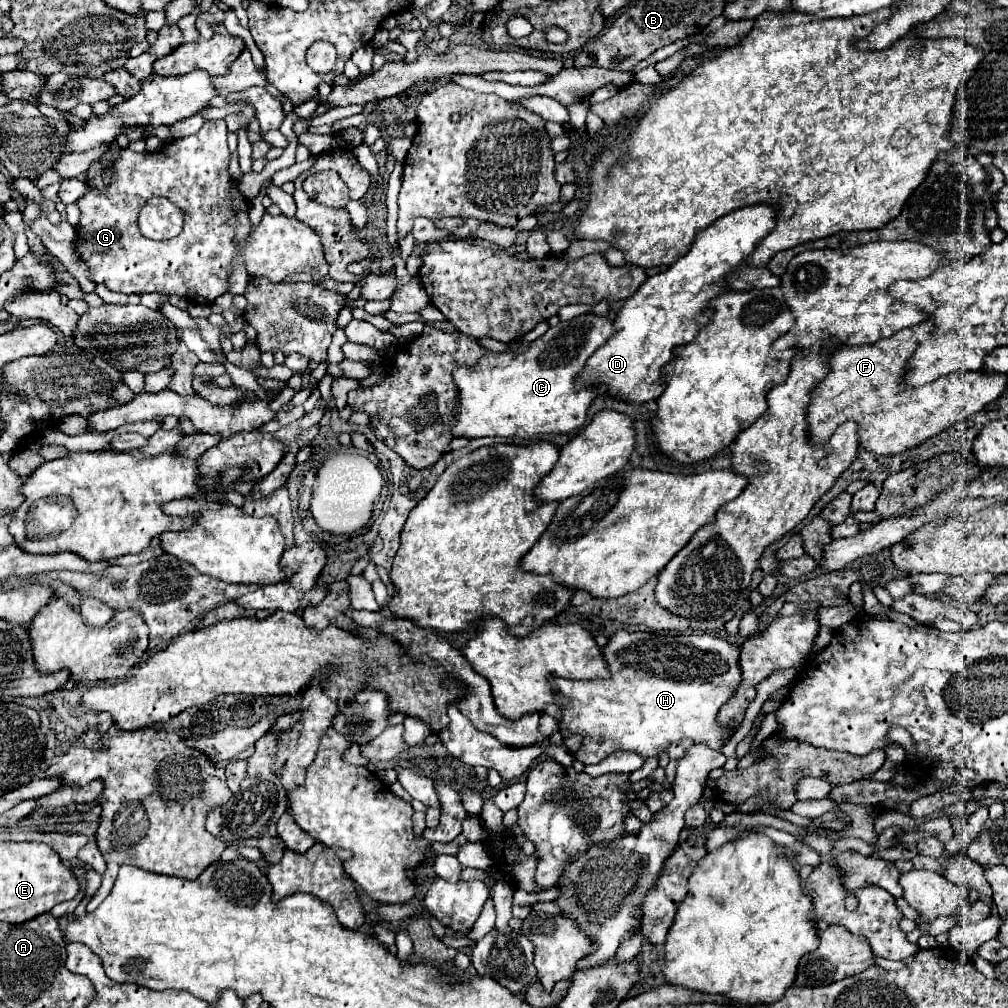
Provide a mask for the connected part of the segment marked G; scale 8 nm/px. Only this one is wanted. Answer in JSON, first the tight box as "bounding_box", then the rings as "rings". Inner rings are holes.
{"bounding_box":[78,119,328,305],"rings":[[[216,119],[206,121],[202,129],[194,135],[164,143],[162,149],[154,153],[134,153],[130,149],[124,149],[112,165],[112,175],[106,187],[102,191],[92,187],[78,199],[78,207],[82,213],[78,223],[78,253],[90,265],[92,281],[104,283],[110,291],[162,293],[168,297],[178,295],[188,297],[200,305],[210,305],[218,295],[224,295],[228,291],[232,261],[236,255],[244,259],[250,279],[266,277],[278,283],[288,275],[294,275],[302,269],[310,271],[312,267],[318,267],[322,275],[328,275],[328,265],[324,261],[320,239],[308,225],[296,219],[288,219],[284,215],[272,217],[268,213],[264,213],[258,225],[250,221],[250,203],[238,191],[236,183],[228,173],[230,151],[226,145],[226,133],[228,129],[224,119]],[[152,195],[168,197],[174,205],[178,205],[184,211],[184,229],[178,237],[154,241],[138,231],[138,203],[146,203]]]}

